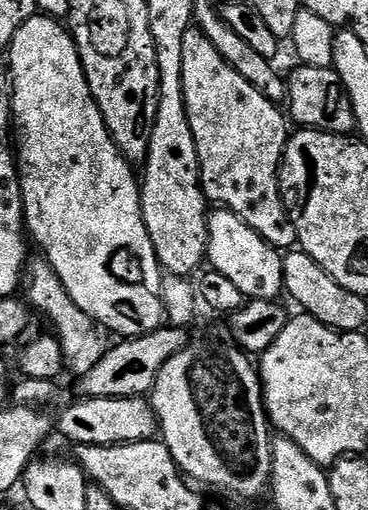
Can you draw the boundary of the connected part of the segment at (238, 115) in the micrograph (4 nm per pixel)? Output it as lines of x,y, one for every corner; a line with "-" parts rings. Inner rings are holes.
197,29
184,33
184,105
188,109
188,125
192,125
192,137
196,137
202,191
207,200
236,213
268,245
293,248
298,234
286,213
280,186
282,154
288,138
287,116
279,104
268,101
260,89
248,85
216,53
216,45

